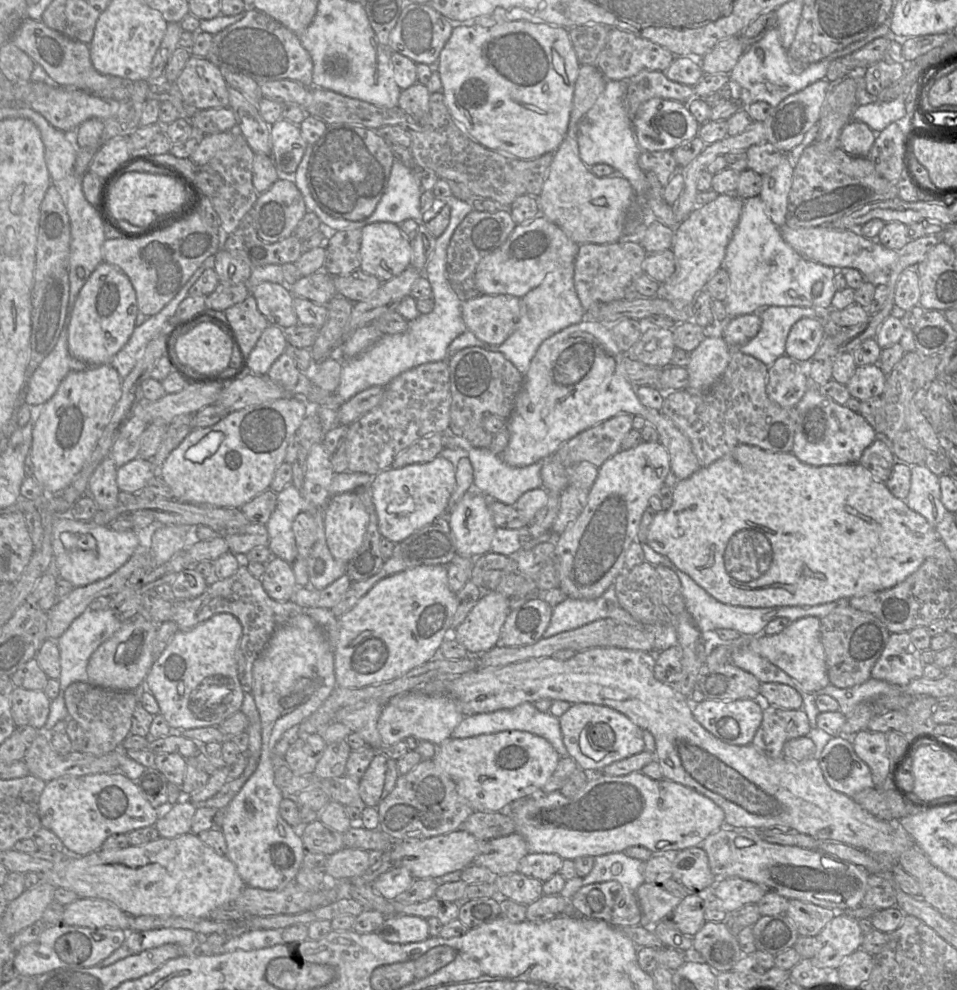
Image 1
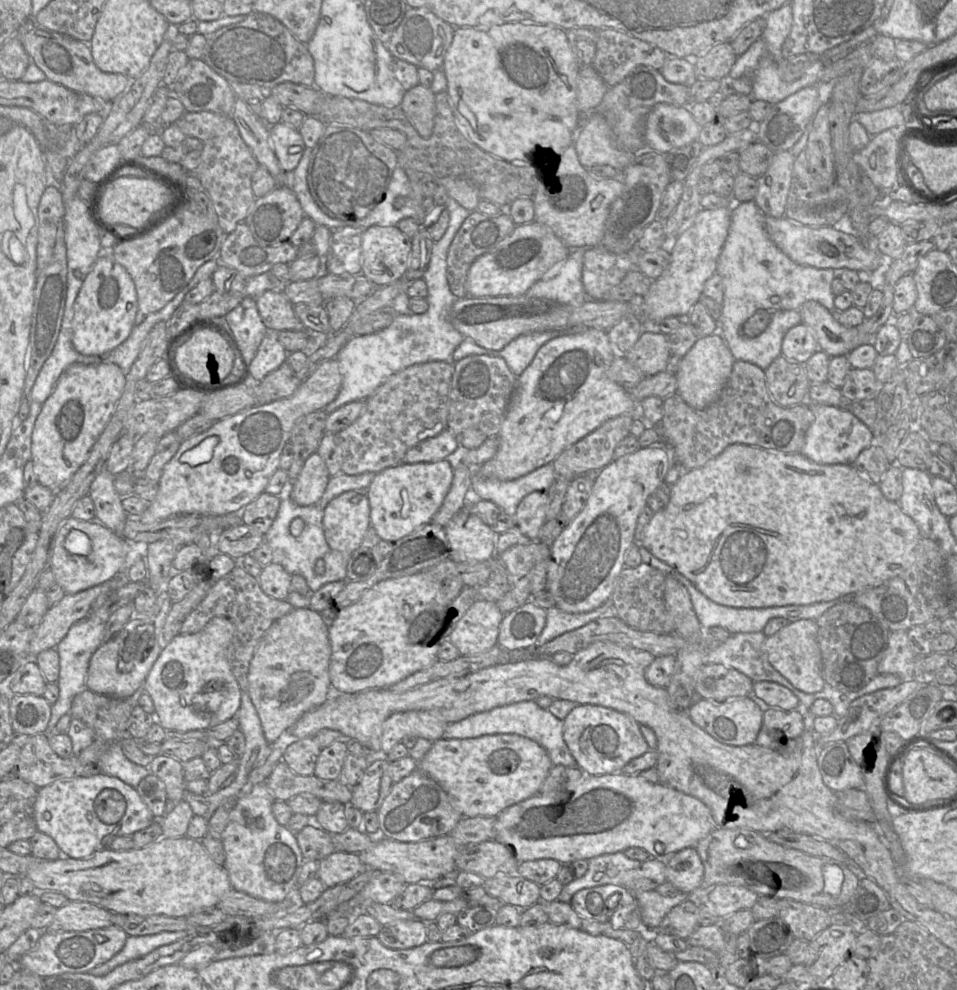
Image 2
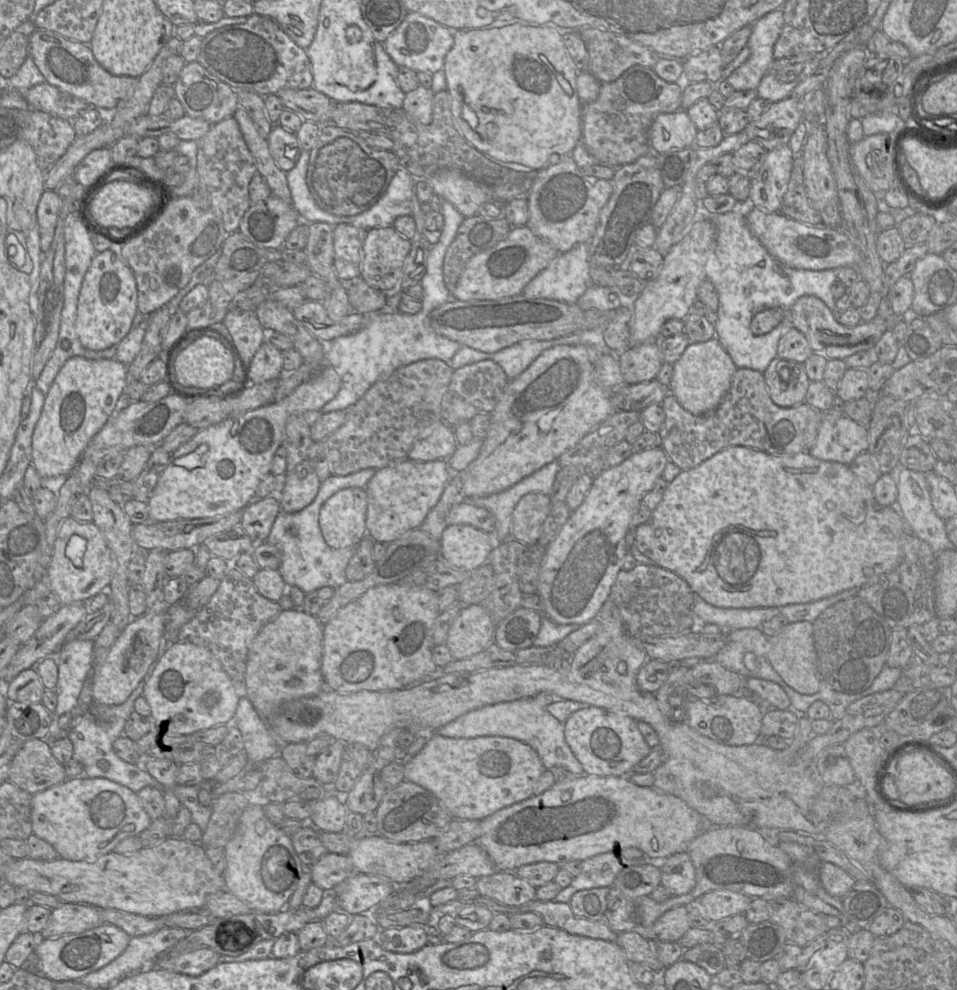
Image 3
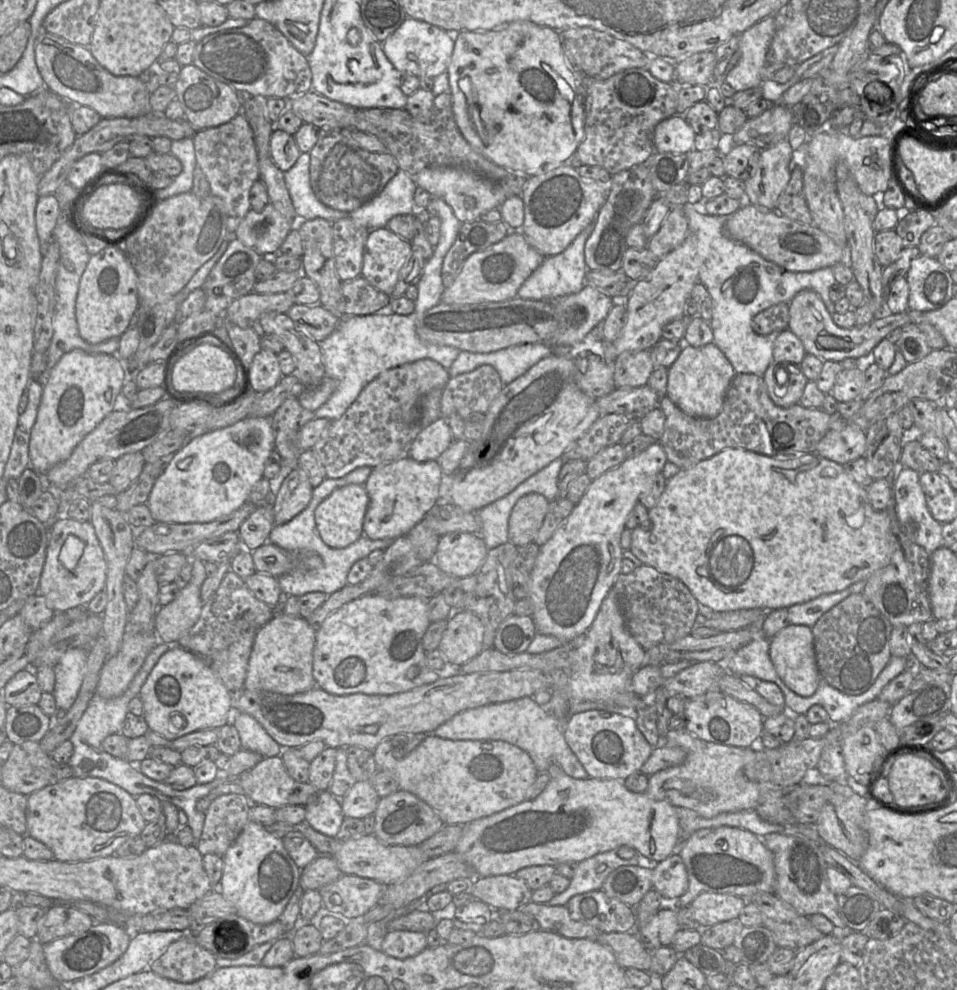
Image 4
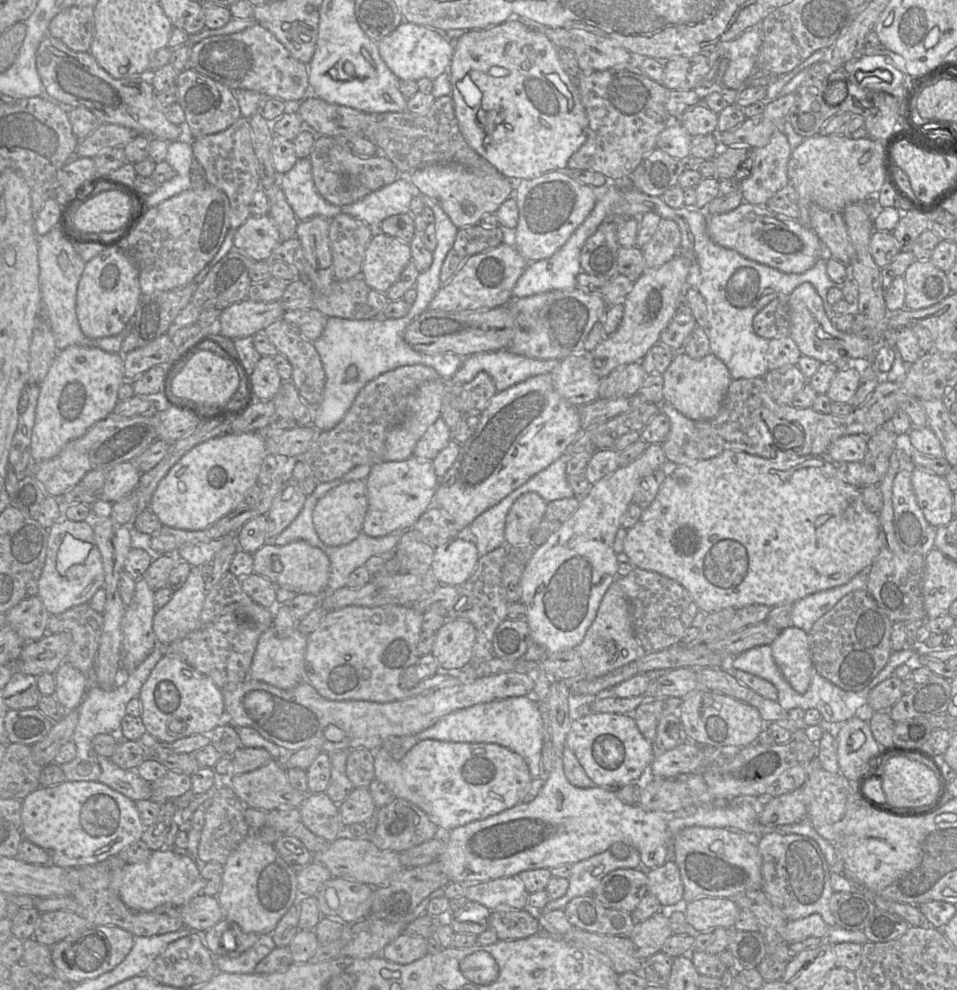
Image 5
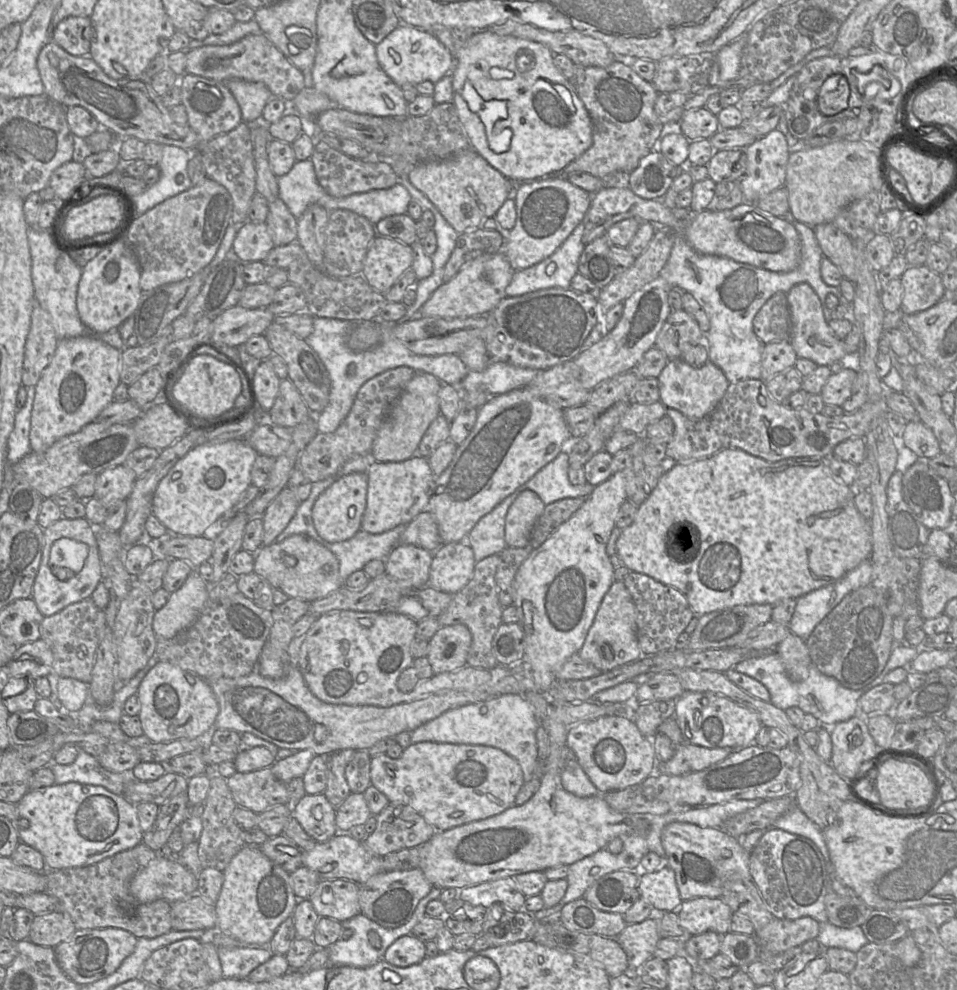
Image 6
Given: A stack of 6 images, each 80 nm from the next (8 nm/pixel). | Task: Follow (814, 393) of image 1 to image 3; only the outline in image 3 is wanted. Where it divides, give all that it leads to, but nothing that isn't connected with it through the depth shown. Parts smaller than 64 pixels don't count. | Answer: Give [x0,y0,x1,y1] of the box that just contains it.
[809,411,868,465]

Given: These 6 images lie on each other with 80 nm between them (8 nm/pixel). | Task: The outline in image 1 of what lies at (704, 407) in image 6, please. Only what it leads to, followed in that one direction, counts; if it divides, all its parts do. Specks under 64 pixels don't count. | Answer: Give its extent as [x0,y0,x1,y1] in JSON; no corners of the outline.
[686,337,731,392]

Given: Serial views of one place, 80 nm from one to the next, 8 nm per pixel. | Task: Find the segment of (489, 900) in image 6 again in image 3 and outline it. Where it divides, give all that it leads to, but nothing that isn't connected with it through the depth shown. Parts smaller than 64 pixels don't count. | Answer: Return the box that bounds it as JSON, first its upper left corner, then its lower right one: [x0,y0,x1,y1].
[477,872,536,906]

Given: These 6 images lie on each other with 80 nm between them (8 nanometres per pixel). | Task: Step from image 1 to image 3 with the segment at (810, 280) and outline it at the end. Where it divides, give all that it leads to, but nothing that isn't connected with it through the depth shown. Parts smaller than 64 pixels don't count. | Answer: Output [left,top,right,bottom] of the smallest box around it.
[699,197,837,373]

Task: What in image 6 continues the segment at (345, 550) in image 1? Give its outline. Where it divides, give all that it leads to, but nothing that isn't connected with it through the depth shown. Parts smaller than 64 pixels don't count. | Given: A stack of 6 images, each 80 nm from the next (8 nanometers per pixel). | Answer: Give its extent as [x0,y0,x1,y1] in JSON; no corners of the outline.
[312,472,368,543]

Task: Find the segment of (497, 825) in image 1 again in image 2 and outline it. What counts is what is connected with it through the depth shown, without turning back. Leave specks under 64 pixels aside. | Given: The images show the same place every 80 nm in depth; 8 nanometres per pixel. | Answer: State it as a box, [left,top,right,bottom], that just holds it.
[449,817,495,847]

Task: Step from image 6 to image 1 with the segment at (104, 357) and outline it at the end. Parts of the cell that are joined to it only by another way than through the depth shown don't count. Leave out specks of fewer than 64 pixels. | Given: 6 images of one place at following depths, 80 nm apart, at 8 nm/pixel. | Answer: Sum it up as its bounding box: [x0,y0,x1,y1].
[32,363,122,494]

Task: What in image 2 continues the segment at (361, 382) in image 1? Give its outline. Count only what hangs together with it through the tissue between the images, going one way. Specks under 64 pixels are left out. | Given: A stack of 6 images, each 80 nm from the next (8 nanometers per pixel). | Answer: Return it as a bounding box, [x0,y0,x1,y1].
[323,196,471,414]

